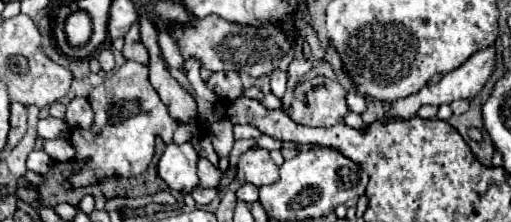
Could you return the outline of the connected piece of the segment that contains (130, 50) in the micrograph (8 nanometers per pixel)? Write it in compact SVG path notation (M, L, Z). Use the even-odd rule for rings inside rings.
M138 22L128 30L128 34L124 36L124 40L126 40L124 50L122 50L124 58L136 60L136 62L142 62L142 64L148 64L148 50L144 48L144 44L140 40L140 24Z

